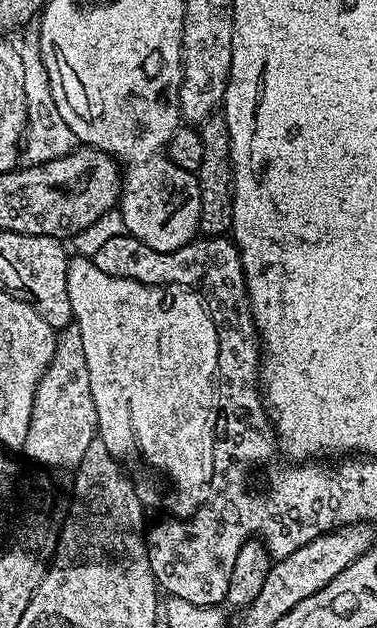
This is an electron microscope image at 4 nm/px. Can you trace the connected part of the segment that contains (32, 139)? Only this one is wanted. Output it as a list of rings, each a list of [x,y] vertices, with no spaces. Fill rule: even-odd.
[[[31,36],[26,43],[21,43],[20,49],[24,60],[24,100],[26,101],[26,133],[20,158],[23,163],[38,166],[41,162],[56,160],[60,156],[70,153],[75,149],[76,139],[69,121],[60,109],[51,71],[50,74],[46,71],[46,62],[42,59],[44,51],[39,39]],[[58,106],[60,111],[58,111]]]

